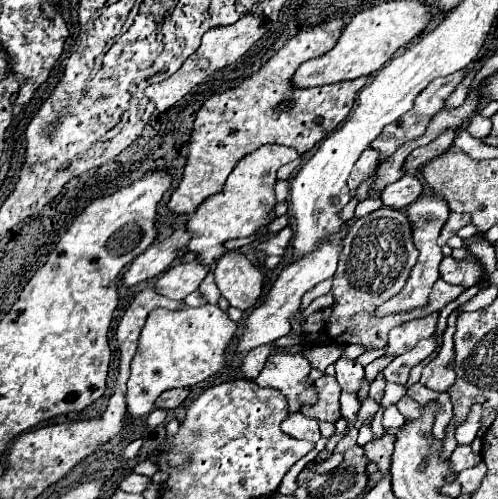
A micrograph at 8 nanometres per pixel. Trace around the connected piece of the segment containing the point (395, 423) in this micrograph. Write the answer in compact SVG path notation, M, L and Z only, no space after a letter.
M396 405L385 409L383 413L382 425L385 429L399 428L405 423L403 415L398 411Z

